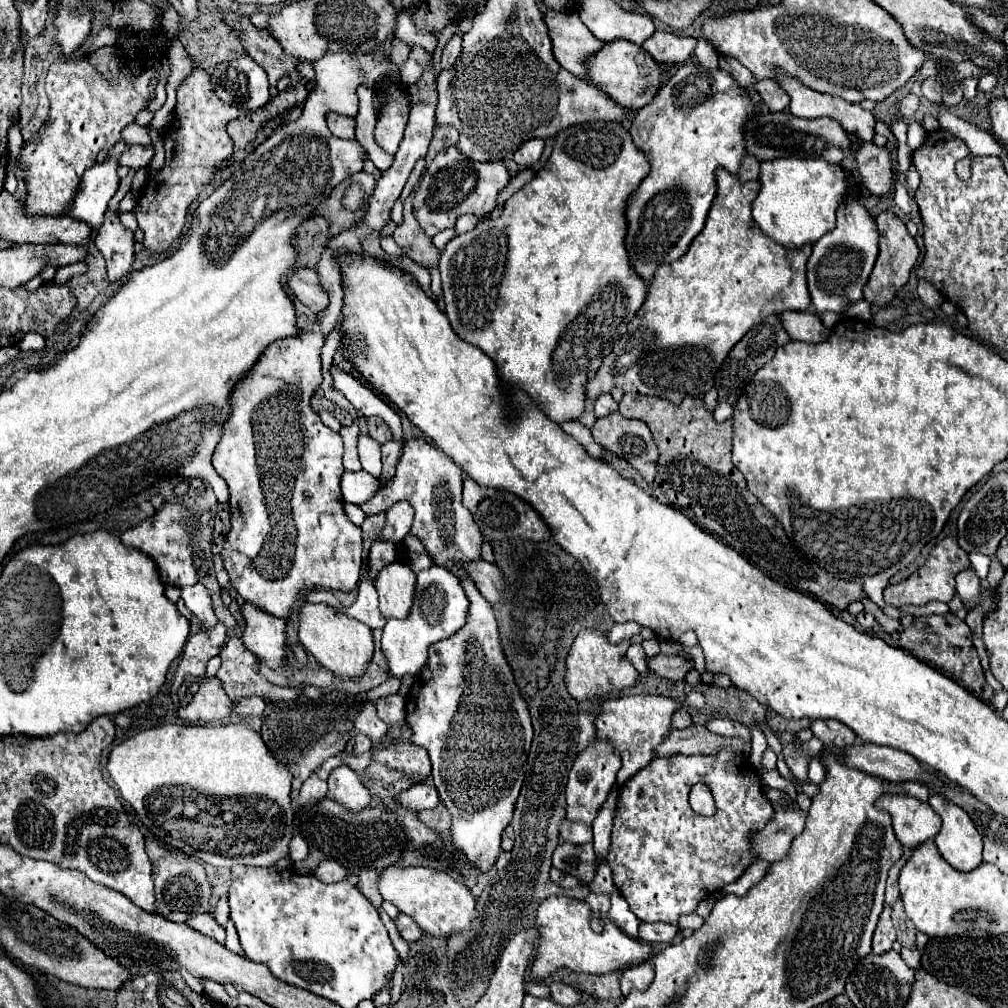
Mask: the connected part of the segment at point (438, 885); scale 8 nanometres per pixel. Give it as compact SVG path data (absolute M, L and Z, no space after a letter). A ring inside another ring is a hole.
M386 867L380 875L380 893L402 913L410 915L420 929L432 937L450 937L454 933L470 931L472 921L476 919L476 897L468 891L468 887L436 869Z

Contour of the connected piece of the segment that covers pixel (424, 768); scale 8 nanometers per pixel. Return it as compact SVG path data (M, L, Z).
M384 737L374 751L374 761L380 761L384 765L390 765L398 771L404 771L412 775L414 779L426 779L430 777L430 759L426 749L414 745L414 743L392 743L384 745L388 737Z

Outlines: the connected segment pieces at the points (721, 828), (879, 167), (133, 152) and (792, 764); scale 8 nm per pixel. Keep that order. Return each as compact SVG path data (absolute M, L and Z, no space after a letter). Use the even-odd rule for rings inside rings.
M724 747L716 755L656 757L618 789L612 845L608 853L614 885L640 921L664 921L676 925L680 915L694 913L704 897L736 881L754 861L760 859L752 849L752 837L760 833L772 817L774 807L762 793L760 775L746 755ZM696 783L706 783L712 789L716 801L716 813L712 817L696 815L688 805L690 787Z
M860 143L856 151L856 171L862 177L864 187L876 195L886 197L892 189L892 155L886 147L874 143Z
M128 145L128 149L126 149L126 151L120 155L120 165L140 169L140 167L146 167L146 165L150 163L152 155L154 155L154 149L152 149L152 147Z
M812 737L810 741L798 743L794 747L792 745L784 745L782 753L786 757L786 765L790 767L790 771L794 773L794 777L798 781L804 781L804 783L808 781L808 761L810 761L812 755L820 753L822 747L824 745L822 745L822 741L818 737Z

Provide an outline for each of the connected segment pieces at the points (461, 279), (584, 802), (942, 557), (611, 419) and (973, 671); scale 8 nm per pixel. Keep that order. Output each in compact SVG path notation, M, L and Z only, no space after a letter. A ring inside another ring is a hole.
M590 121L584 125L574 125L564 131L560 131L554 137L554 147L548 163L534 175L534 179L524 185L514 197L510 197L504 205L504 211L500 217L484 217L476 225L476 229L456 235L452 241L448 241L446 249L440 257L440 275L442 275L442 291L444 291L444 311L452 325L452 329L458 333L460 339L468 341L470 345L480 347L498 367L498 373L506 385L518 385L524 389L532 401L540 407L540 411L552 419L554 423L562 421L576 421L578 415L584 411L584 385L586 375L590 371L598 371L602 365L602 359L612 353L614 343L626 333L626 325L632 321L632 317L638 313L638 309L644 305L644 299L648 295L648 283L630 267L628 261L628 249L624 245L626 237L626 205L632 193L638 189L640 181L650 173L648 157L636 149L630 131L626 131L620 123L612 121Z
M594 741L586 751L582 751L582 755L574 761L570 779L566 783L566 819L572 823L582 821L586 825L592 825L592 821L600 813L606 797L610 795L616 783L618 769L620 769L620 757L608 743Z
M946 537L942 539L932 553L928 555L926 563L912 573L908 579L896 583L896 585L888 585L884 589L884 601L888 605L894 607L902 607L902 605L926 605L928 601L952 601L952 597L956 595L954 591L954 579L960 571L968 571L970 569L970 561L968 561L968 553L964 549L960 549L958 541L954 537Z
M620 413L602 417L592 427L596 443L624 457L652 485L658 473L658 449L648 425L640 419L626 419Z
M954 613L916 617L914 623L900 633L900 647L904 651L908 651L910 655L918 657L920 661L928 663L930 667L938 669L940 673L950 675L954 681L958 681L962 687L966 687L978 699L988 703L994 697L994 689L990 689L984 681L980 659L978 659L978 653L972 645L972 631Z

